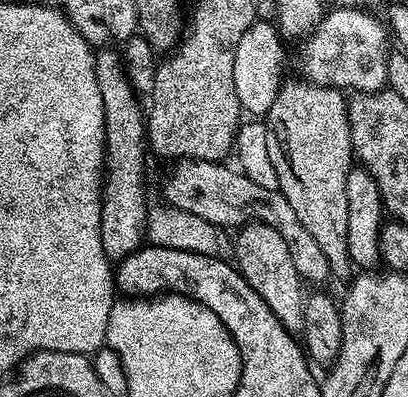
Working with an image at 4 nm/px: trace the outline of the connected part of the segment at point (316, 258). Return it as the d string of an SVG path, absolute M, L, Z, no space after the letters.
M202 159L196 161L181 161L176 164L177 167L174 169L173 172L169 175L169 180L165 183L165 197L163 197L164 202L171 207L178 207L179 210L185 210L189 214L197 214L199 218L205 218L207 222L213 222L217 227L228 228L231 226L234 229L240 228L242 225L249 223L250 221L260 221L265 223L268 226L273 226L275 229L279 231L280 236L283 237L284 241L287 241L287 246L291 251L291 258L292 262L295 265L295 269L298 270L299 275L301 276L302 280L308 281L309 279L313 283L321 283L324 279L328 280L330 278L329 274L329 261L325 254L323 253L323 249L319 249L319 244L315 242L315 237L311 237L311 233L307 233L307 229L303 229L303 225L299 225L299 221L295 217L295 209L291 209L291 205L287 205L287 197L283 197L281 192L277 189L265 189L260 185L257 185L255 181L251 181L248 176L242 174L240 170L234 169L232 171L229 167L224 167L226 164L224 162L218 161L215 163L208 163L207 161L203 161Z

